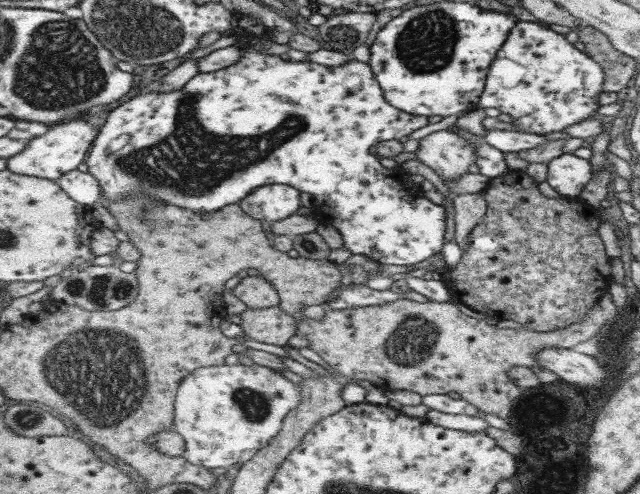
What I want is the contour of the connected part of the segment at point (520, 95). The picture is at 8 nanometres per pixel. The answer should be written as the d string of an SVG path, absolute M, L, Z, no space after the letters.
M519 21L502 51L491 64L479 105L481 108L495 107L501 113L512 115L512 123L516 125L518 132L542 135L553 131L566 131L570 125L578 124L581 120L589 120L595 115L597 107L600 106L597 97L605 91L605 81L606 72L603 66L589 54L579 51L563 34L556 33L548 27L541 27L541 21Z

